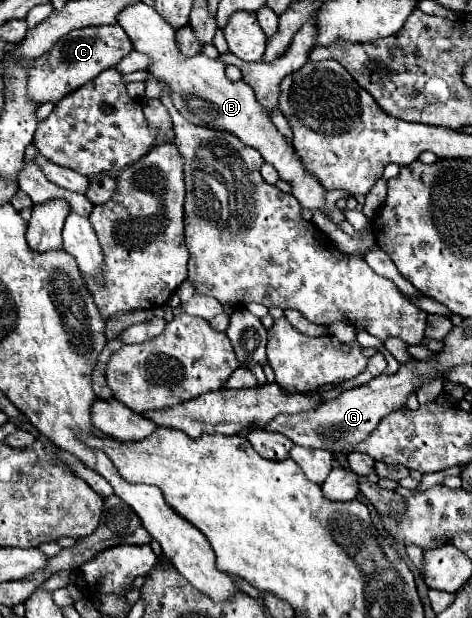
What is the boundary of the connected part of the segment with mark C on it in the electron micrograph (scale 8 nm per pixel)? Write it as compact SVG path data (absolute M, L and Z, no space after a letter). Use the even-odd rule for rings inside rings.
M118 23L70 31L66 37L58 41L56 47L52 47L52 51L36 59L34 65L30 67L28 95L36 105L46 101L58 103L64 95L72 93L72 89L82 87L86 81L92 81L96 75L100 75L104 69L114 67L130 51L132 51L132 41Z

